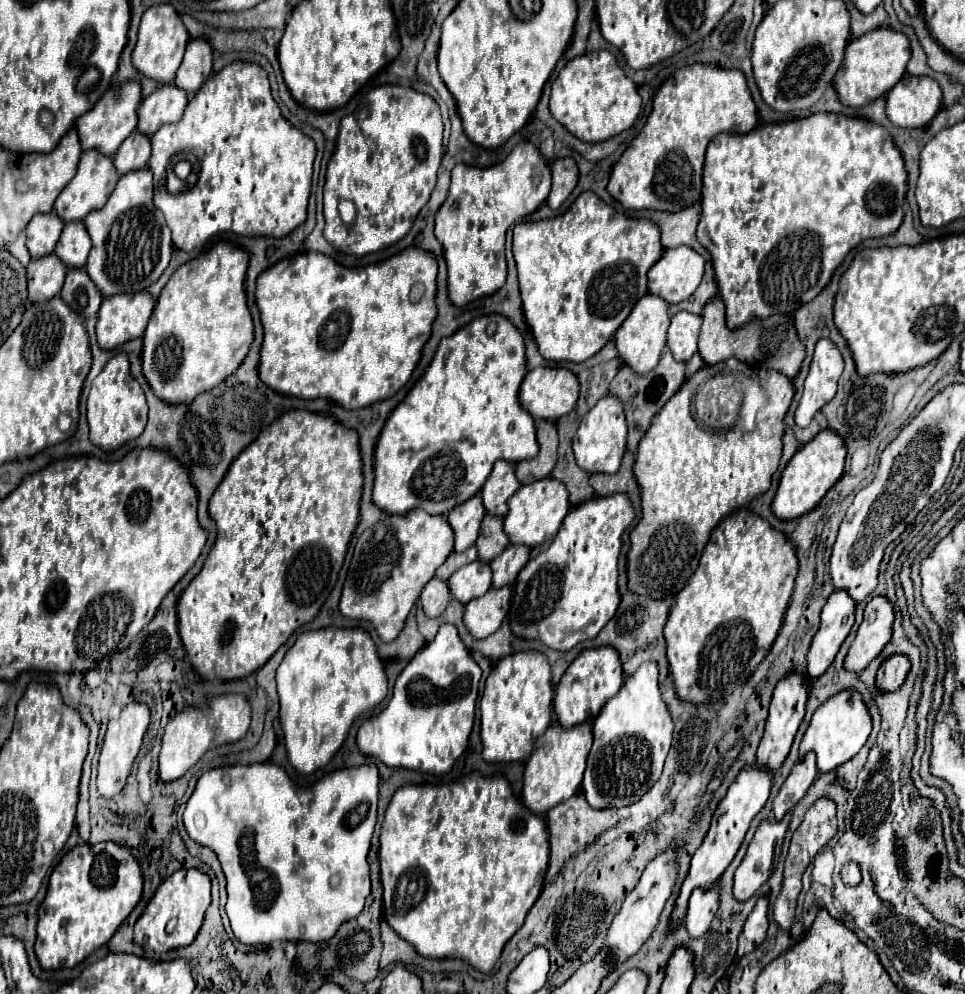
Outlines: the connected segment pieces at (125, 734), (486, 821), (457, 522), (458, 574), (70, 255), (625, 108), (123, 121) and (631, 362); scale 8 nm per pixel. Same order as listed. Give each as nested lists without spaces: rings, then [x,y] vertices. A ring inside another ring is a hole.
[[[130,702],[120,712],[118,718],[108,722],[104,746],[102,746],[102,752],[100,752],[100,764],[98,764],[98,792],[104,798],[112,798],[124,788],[126,778],[128,778],[132,764],[138,756],[138,750],[142,746],[142,738],[146,734],[148,724],[150,724],[150,708],[146,704],[140,704],[140,702]]]
[[[470,772],[468,776],[460,778],[452,784],[442,786],[402,786],[394,792],[386,816],[382,822],[382,834],[380,834],[380,876],[382,876],[382,888],[384,888],[384,918],[386,922],[410,944],[416,946],[416,950],[426,958],[462,958],[470,962],[480,972],[490,972],[496,960],[500,958],[502,948],[506,942],[522,928],[524,918],[528,910],[534,906],[536,898],[540,896],[542,882],[548,868],[548,854],[550,854],[550,836],[546,830],[544,820],[538,814],[530,814],[522,802],[514,798],[514,792],[510,788],[510,782],[502,774],[494,776],[482,776],[478,772]]]
[[[478,494],[474,498],[462,502],[462,506],[456,506],[454,510],[450,510],[448,522],[454,530],[454,540],[456,540],[454,550],[456,552],[464,552],[466,548],[476,544],[484,514],[486,514],[486,510],[484,510],[482,498]]]
[[[472,562],[468,566],[462,566],[456,570],[448,580],[452,598],[456,598],[462,604],[468,604],[474,598],[480,598],[486,594],[492,586],[492,572],[486,562]]]
[[[68,222],[56,244],[56,254],[66,264],[66,268],[82,268],[90,254],[92,240],[82,222]]]
[[[608,50],[588,52],[568,60],[552,84],[550,96],[554,118],[584,142],[604,142],[628,130],[640,114],[640,104],[636,84],[624,74]]]
[[[124,82],[122,86],[106,90],[106,94],[96,102],[96,106],[86,114],[82,114],[82,118],[78,118],[76,122],[82,150],[96,148],[106,156],[112,156],[122,144],[122,140],[128,138],[132,130],[136,130],[140,102],[142,102],[142,86],[138,86],[138,82]]]
[[[646,294],[630,312],[630,316],[622,322],[622,326],[618,328],[616,336],[614,336],[614,344],[618,348],[620,358],[624,360],[624,364],[628,364],[634,372],[638,374],[646,374],[650,372],[658,360],[660,354],[666,346],[666,330],[670,326],[670,316],[668,316],[668,302],[664,298],[658,298],[654,294]]]

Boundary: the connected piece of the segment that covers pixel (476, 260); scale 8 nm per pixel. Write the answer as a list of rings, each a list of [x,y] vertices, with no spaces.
[[[520,142],[514,150],[490,168],[458,164],[450,176],[446,202],[436,214],[434,234],[444,246],[448,264],[448,294],[454,306],[490,296],[506,282],[504,236],[520,218],[532,214],[550,194],[550,168],[532,142]]]

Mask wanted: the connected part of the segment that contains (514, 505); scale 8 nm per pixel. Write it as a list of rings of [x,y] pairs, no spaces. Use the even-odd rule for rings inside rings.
[[[544,478],[532,484],[524,484],[518,488],[518,492],[508,502],[510,510],[504,518],[504,530],[508,532],[508,538],[512,544],[524,544],[524,546],[540,546],[548,544],[562,528],[562,522],[566,514],[570,512],[570,500],[566,494],[566,486],[554,478]]]

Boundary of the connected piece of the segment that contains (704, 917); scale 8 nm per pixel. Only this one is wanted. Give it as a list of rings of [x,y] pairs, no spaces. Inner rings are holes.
[[[714,884],[708,890],[698,888],[690,894],[688,912],[686,912],[686,930],[690,932],[692,938],[702,936],[710,928],[710,922],[718,910],[718,902],[720,902],[718,894],[720,894],[718,884]]]

